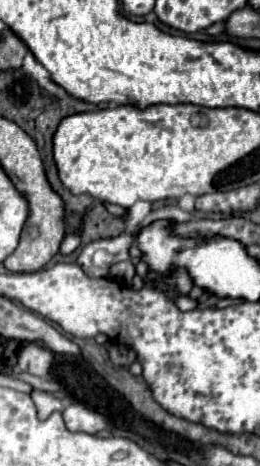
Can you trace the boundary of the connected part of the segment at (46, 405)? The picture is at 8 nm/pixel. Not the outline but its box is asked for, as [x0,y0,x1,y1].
[32,389,64,419]

